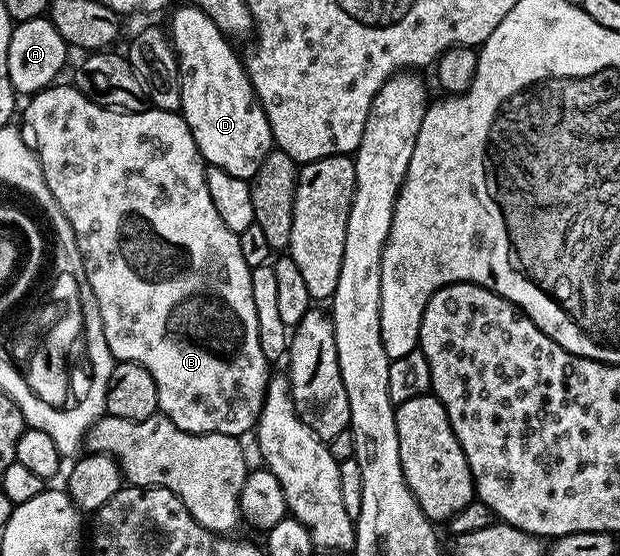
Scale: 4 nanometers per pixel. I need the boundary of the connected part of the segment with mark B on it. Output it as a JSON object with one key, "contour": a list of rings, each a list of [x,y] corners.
{"contour":[[[51,85],[35,93],[27,102],[30,104],[26,107],[26,115],[30,119],[30,131],[34,134],[33,146],[36,148],[38,164],[42,167],[42,176],[52,197],[56,197],[56,205],[60,205],[60,213],[64,213],[64,217],[68,217],[68,225],[72,225],[74,247],[82,258],[81,270],[88,277],[88,285],[92,285],[92,293],[96,293],[96,305],[100,309],[100,321],[108,349],[115,360],[139,363],[148,369],[148,373],[152,373],[152,381],[156,381],[158,390],[158,410],[180,429],[197,435],[224,433],[235,437],[242,437],[245,431],[253,432],[262,411],[266,385],[272,375],[266,372],[268,360],[260,349],[260,333],[256,329],[256,305],[252,305],[250,280],[252,268],[244,263],[236,232],[220,221],[220,213],[216,213],[216,205],[212,205],[206,180],[207,164],[192,137],[192,129],[188,129],[185,117],[176,111],[111,111],[84,97],[84,93],[80,93],[73,85],[58,86]]]}

